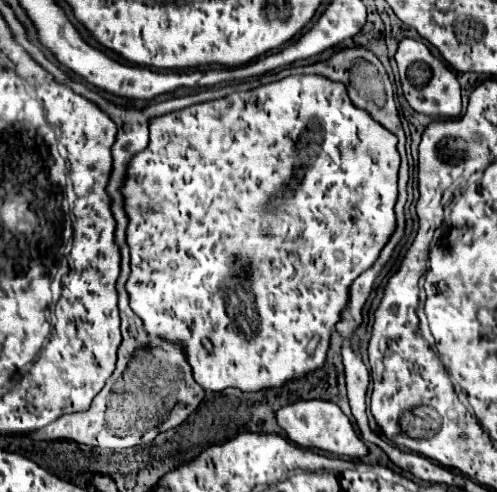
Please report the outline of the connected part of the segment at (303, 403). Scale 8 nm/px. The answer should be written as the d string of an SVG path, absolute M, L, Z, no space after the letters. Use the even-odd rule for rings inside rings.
M300 400L294 404L288 404L276 412L278 426L286 432L288 440L302 448L318 448L336 456L348 456L348 458L364 458L368 454L366 444L356 436L350 420L344 416L344 412L326 400Z

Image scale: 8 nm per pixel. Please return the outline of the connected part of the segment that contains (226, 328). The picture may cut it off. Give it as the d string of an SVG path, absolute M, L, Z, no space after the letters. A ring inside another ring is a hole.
M318 74L288 76L284 80L264 84L248 92L234 92L220 100L210 100L164 116L156 116L150 118L148 130L150 142L146 150L138 152L130 160L122 182L124 210L128 216L126 242L130 246L132 258L132 272L126 282L126 290L130 296L130 308L144 322L146 334L150 338L164 338L172 344L180 344L188 364L192 366L194 380L204 388L204 392L222 392L226 388L238 388L242 392L282 388L288 380L302 378L308 372L322 368L326 362L334 326L342 320L342 310L348 304L352 282L376 262L382 248L396 230L394 204L398 200L400 166L396 136L382 124L378 124L366 110L356 108L342 82L332 82L326 76ZM310 268L314 270L312 292L308 292Z

